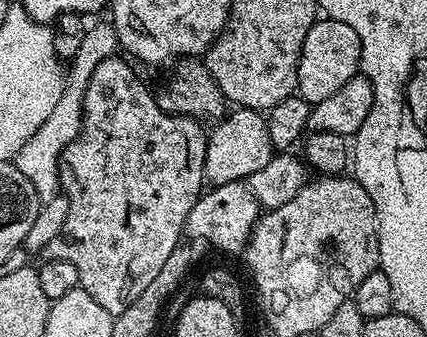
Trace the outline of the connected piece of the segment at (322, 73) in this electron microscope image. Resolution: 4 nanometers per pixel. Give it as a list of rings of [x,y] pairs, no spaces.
[[[328,17],[318,18],[311,25],[307,37],[303,41],[303,49],[297,66],[297,90],[310,105],[321,102],[331,94],[342,89],[353,75],[358,74],[361,65],[361,46],[359,37],[351,25],[343,21],[335,21]]]

